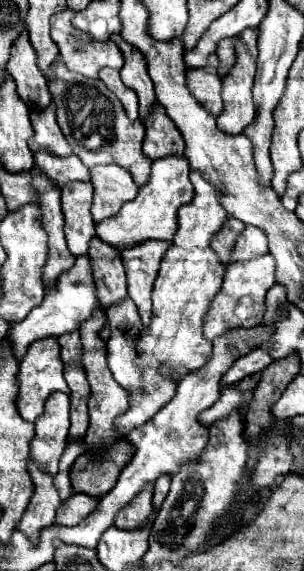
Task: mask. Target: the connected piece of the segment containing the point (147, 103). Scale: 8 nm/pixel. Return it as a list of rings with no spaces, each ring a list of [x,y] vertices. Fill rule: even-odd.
[[[120,33],[112,35],[110,37],[124,53],[124,67],[120,69],[120,75],[122,75],[122,81],[130,87],[130,89],[136,89],[138,93],[138,99],[140,99],[140,117],[142,121],[146,119],[146,115],[150,113],[152,109],[152,103],[156,103],[156,97],[154,97],[154,85],[152,85],[152,79],[148,77],[148,69],[146,69],[146,61],[144,61],[144,55],[134,47],[134,45],[128,45]]]

